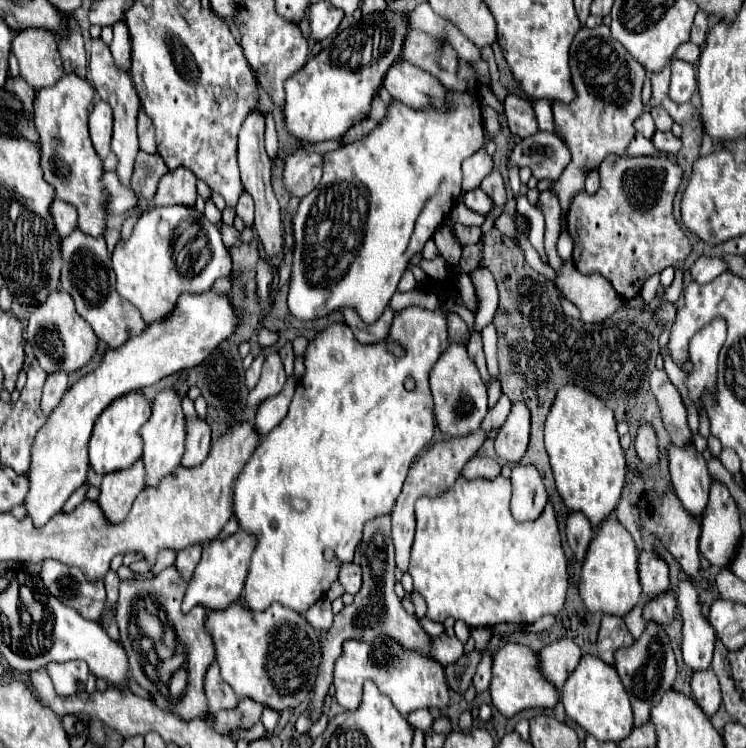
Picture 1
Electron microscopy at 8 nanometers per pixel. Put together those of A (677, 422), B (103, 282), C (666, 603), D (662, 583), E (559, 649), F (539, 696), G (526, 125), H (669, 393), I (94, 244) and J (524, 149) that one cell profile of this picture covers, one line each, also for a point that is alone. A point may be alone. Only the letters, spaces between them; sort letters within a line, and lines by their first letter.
A H
B I
C
D
E
F
G
J

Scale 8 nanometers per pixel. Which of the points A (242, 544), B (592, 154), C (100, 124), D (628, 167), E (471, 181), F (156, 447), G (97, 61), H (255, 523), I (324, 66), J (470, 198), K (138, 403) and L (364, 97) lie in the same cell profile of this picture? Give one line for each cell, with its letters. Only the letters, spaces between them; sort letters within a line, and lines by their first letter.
A
B
C
D
E
F
G
H
I L
J
K

